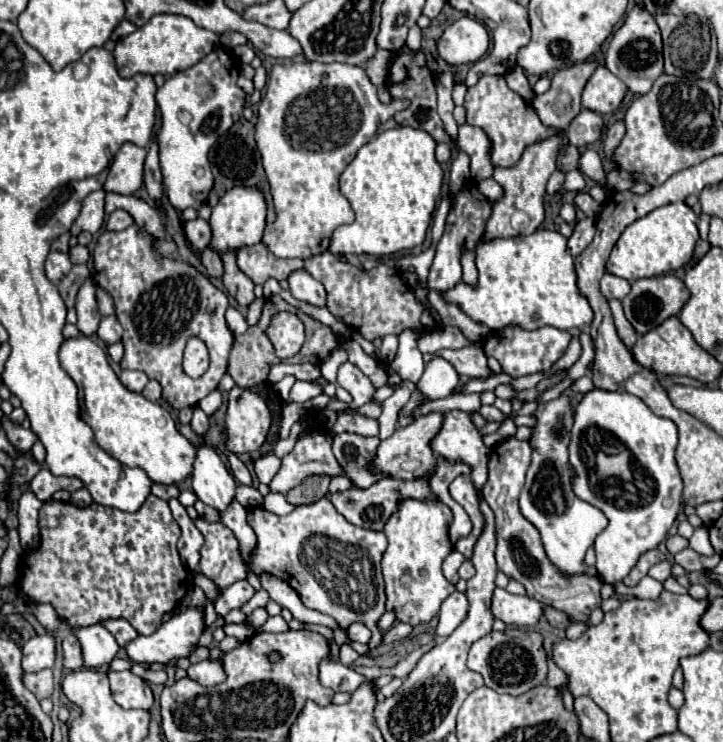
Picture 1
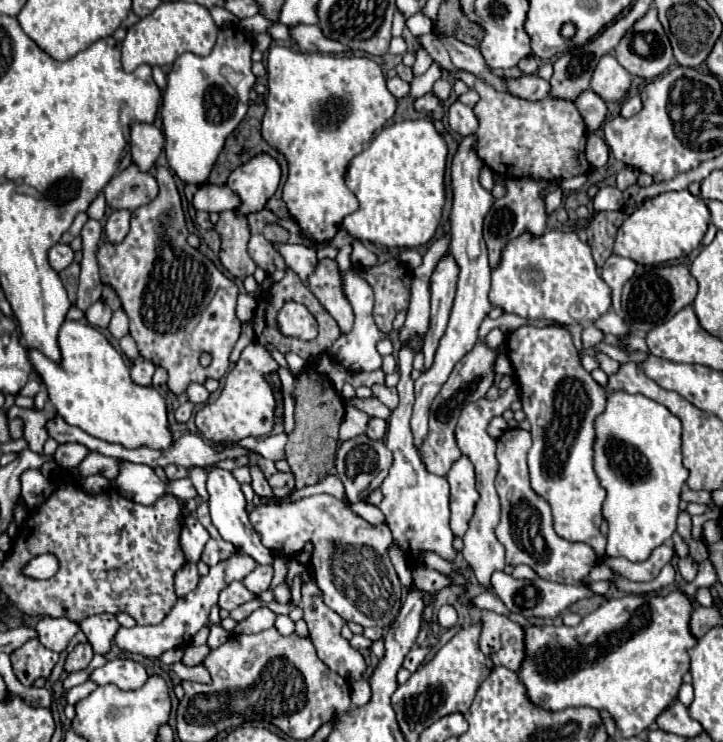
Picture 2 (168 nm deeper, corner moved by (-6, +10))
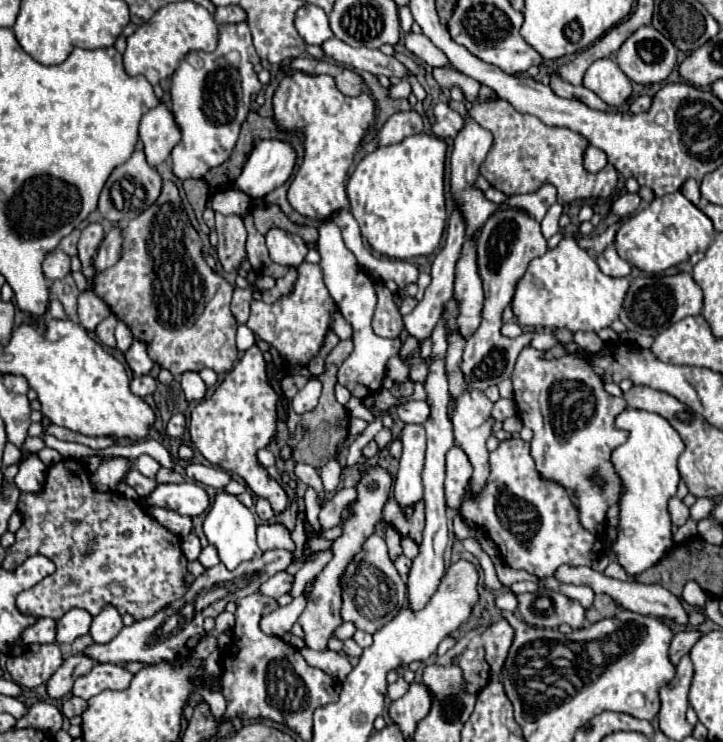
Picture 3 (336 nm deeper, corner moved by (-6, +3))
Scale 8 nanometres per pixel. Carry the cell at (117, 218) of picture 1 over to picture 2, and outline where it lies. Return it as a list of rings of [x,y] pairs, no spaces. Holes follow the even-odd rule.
[[[128,210],[112,212],[112,216],[106,220],[106,226],[104,226],[106,240],[112,244],[120,244],[126,238],[128,230],[130,230],[130,212]]]

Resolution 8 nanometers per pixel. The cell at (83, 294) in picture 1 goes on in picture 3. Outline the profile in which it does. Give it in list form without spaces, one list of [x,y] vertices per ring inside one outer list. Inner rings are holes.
[[[110,315],[106,317],[102,323],[98,323],[96,327],[96,337],[100,343],[108,345],[108,347],[116,347],[116,341],[114,341],[114,327],[116,327],[116,317]]]

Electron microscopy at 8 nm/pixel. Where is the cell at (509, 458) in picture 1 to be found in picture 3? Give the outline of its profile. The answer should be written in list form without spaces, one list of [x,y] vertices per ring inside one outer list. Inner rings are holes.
[[[508,439],[502,441],[498,445],[496,451],[490,453],[490,479],[486,483],[486,489],[482,491],[482,495],[476,497],[468,491],[466,493],[466,503],[462,505],[462,517],[474,521],[476,525],[486,525],[490,537],[494,539],[494,543],[500,549],[500,555],[504,559],[506,565],[514,567],[514,569],[524,569],[540,579],[544,577],[554,577],[558,565],[590,565],[594,561],[594,557],[600,557],[604,553],[604,545],[594,539],[594,535],[590,535],[588,531],[582,529],[582,525],[578,523],[578,511],[574,507],[574,499],[570,495],[570,491],[566,491],[564,487],[558,487],[554,483],[546,483],[544,479],[538,479],[538,473],[534,471],[534,459],[530,457],[530,443],[518,439]]]

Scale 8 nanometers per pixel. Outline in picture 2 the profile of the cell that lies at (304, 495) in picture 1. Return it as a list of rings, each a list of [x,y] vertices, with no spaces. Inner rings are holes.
[[[320,352],[312,358],[310,366],[294,376],[294,416],[296,426],[294,432],[288,436],[286,444],[286,456],[288,464],[296,476],[296,488],[304,488],[310,484],[316,484],[334,468],[334,458],[338,450],[338,428],[344,418],[344,400],[340,392],[336,392],[328,380],[326,374],[318,372],[318,364],[326,352]]]

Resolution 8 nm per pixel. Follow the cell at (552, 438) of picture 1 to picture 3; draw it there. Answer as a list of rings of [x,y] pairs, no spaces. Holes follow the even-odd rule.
[[[526,345],[518,359],[512,373],[514,383],[514,401],[518,417],[526,427],[532,429],[532,457],[536,463],[536,471],[542,479],[550,479],[564,489],[568,489],[578,507],[580,525],[592,533],[596,539],[604,539],[606,535],[606,511],[618,501],[620,483],[618,475],[610,467],[610,453],[618,445],[626,441],[626,431],[614,429],[614,417],[626,409],[626,401],[622,397],[612,397],[602,389],[602,379],[594,373],[586,359],[576,359],[570,355],[562,355],[556,359],[548,359],[544,351],[538,351]]]

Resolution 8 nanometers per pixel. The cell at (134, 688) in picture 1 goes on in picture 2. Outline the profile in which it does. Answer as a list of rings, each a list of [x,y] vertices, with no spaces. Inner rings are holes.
[[[116,658],[116,660],[108,660],[104,666],[92,670],[90,678],[98,686],[116,684],[120,690],[136,690],[146,682],[148,674],[142,664],[138,664],[130,658]]]

